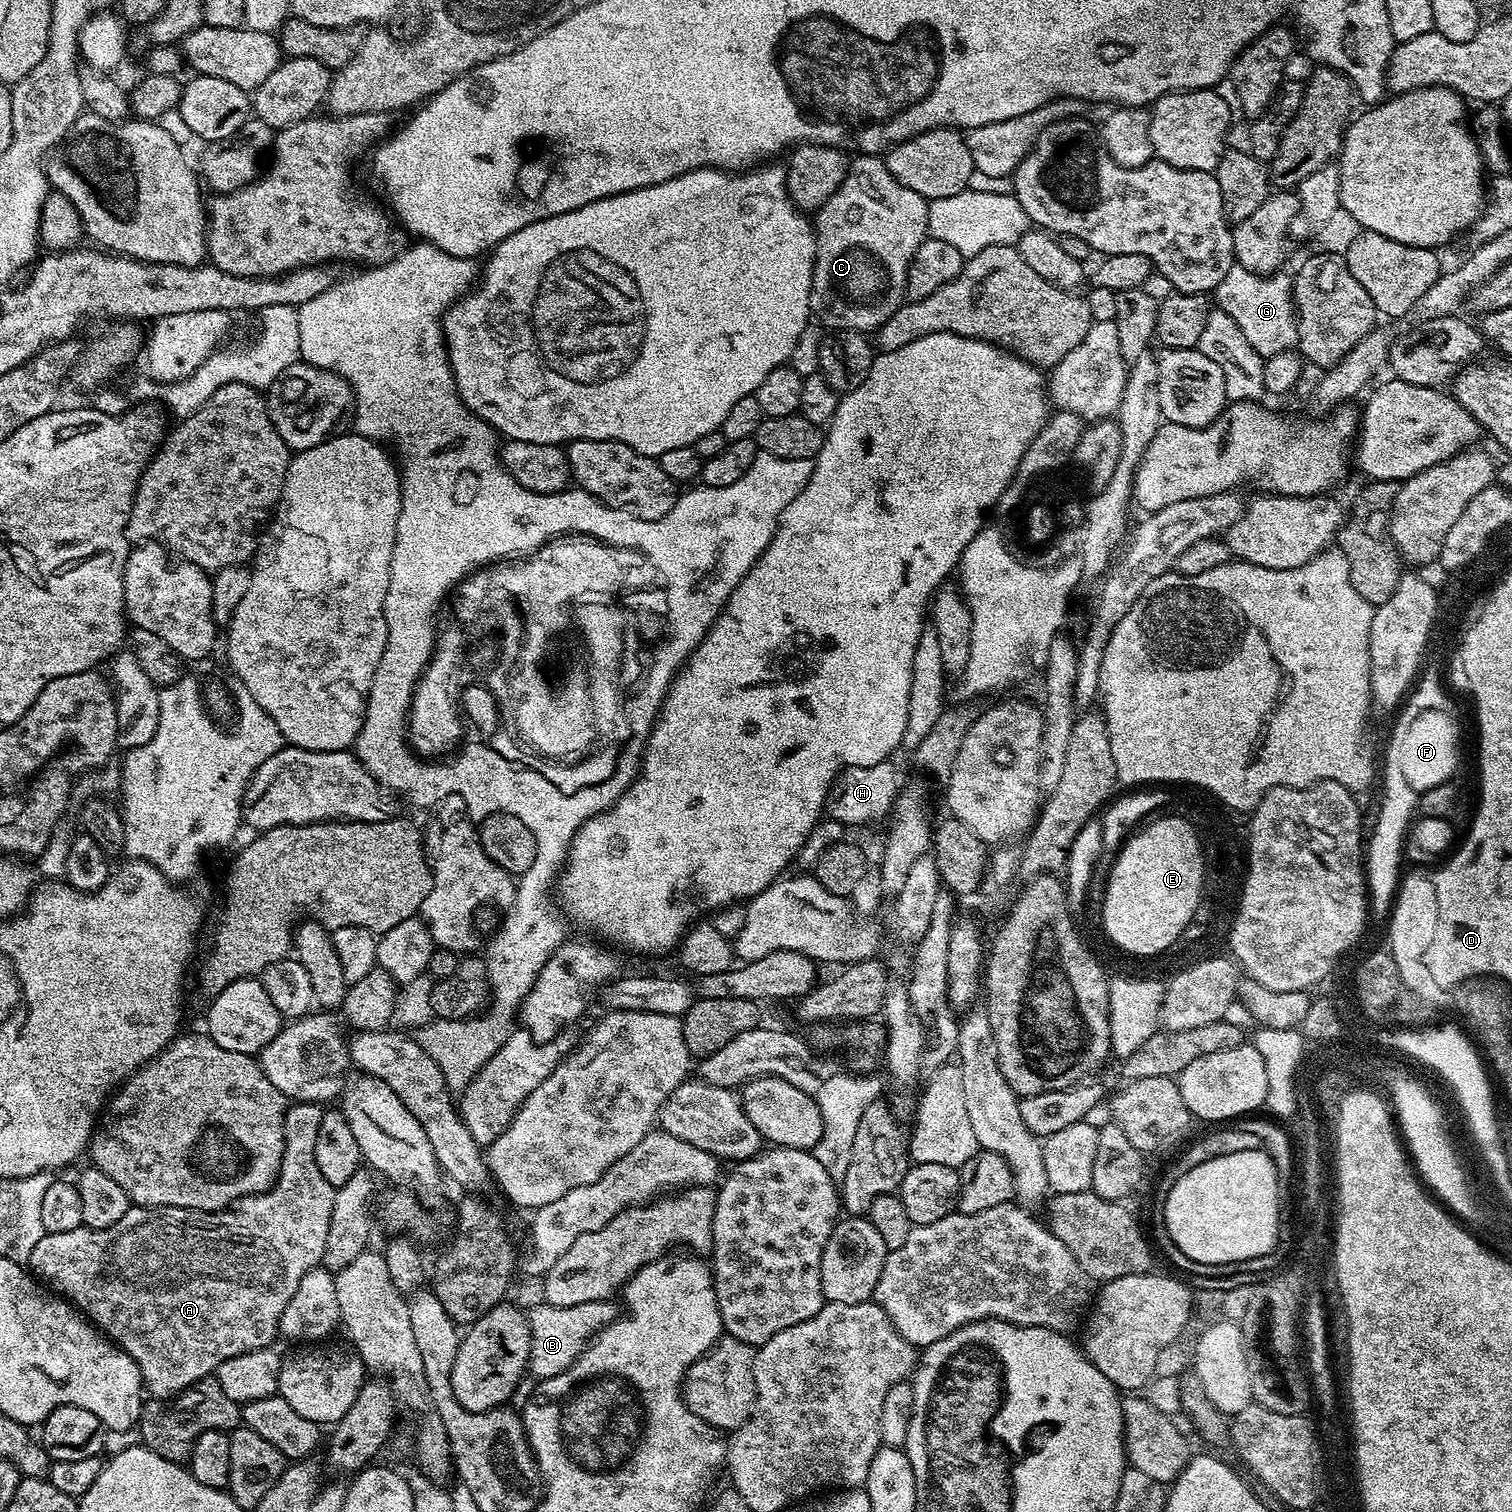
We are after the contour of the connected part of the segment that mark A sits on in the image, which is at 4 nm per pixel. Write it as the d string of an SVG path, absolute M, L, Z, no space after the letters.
M293 1103L284 1115L284 1153L280 1163L280 1172L271 1188L259 1192L257 1196L243 1196L235 1204L218 1212L194 1212L187 1208L141 1208L129 1207L118 1222L109 1228L79 1227L69 1232L45 1232L44 1237L34 1246L27 1267L57 1296L75 1306L103 1335L107 1336L117 1348L121 1348L138 1366L144 1379L144 1387L156 1398L172 1398L199 1380L211 1377L216 1367L226 1358L246 1354L250 1350L269 1347L272 1339L277 1339L280 1331L282 1312L294 1298L298 1282L306 1278L311 1268L321 1267L326 1250L326 1234L330 1234L330 1213L334 1210L336 1188L318 1170L318 1158L314 1158L314 1145L318 1143L318 1126L322 1126L325 1109L319 1103Z

